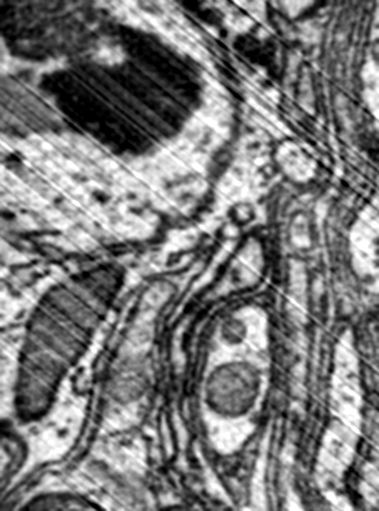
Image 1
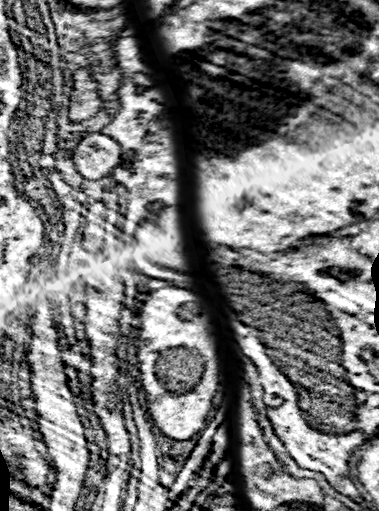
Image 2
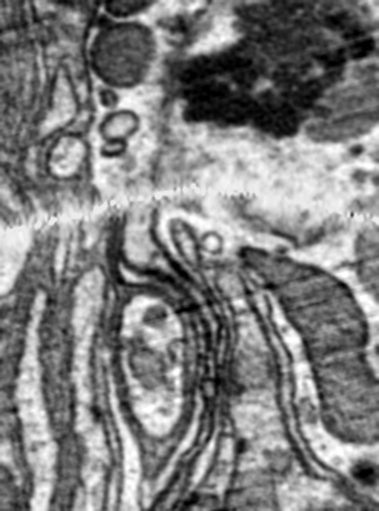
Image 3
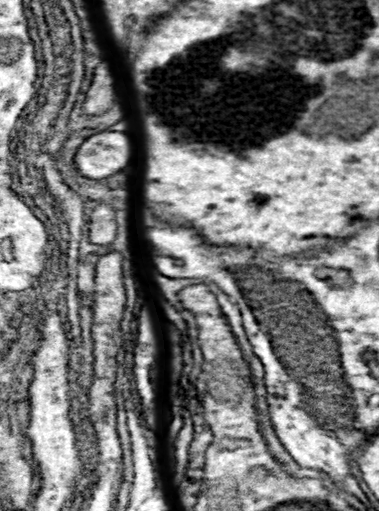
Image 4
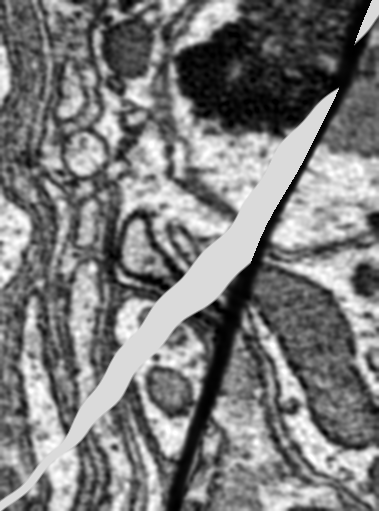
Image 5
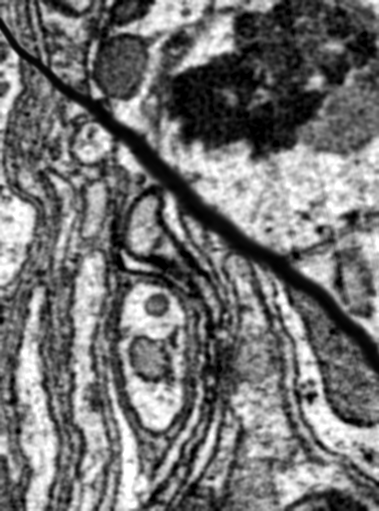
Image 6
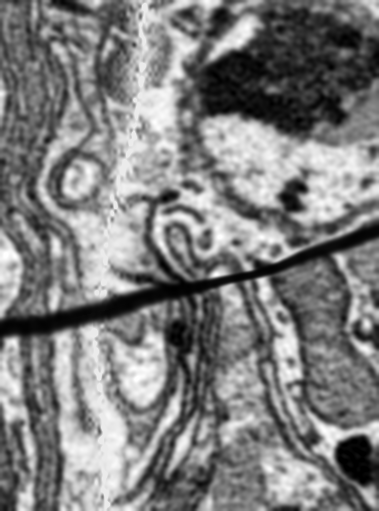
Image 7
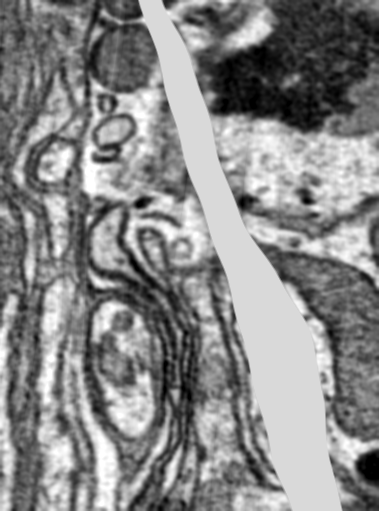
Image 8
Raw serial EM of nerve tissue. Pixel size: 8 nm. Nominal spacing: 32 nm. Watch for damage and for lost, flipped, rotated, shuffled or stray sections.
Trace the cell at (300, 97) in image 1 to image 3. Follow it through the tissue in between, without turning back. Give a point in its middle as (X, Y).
(62, 110)

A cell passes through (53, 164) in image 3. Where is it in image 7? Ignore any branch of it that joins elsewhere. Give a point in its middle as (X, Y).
(79, 181)

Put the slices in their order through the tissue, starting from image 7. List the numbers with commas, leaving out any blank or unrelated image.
7, 8, 3, 6, 5, 2, 4, 1

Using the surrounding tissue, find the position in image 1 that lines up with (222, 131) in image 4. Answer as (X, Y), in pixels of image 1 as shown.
(133, 126)

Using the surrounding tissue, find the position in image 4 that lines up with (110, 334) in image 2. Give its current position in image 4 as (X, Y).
(112, 337)

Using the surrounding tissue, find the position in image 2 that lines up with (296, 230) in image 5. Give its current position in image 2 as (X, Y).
(271, 226)

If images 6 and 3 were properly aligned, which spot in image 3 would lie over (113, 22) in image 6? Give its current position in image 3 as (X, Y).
(111, 13)

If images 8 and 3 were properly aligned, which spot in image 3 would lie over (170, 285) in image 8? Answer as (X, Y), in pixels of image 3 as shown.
(204, 278)

